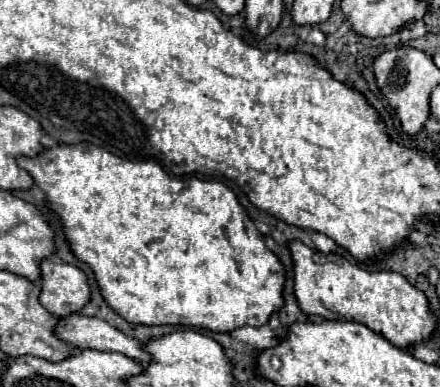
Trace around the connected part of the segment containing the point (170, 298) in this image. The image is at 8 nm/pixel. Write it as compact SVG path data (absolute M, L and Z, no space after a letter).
M59 143L55 147L45 147L35 157L17 157L17 163L33 177L35 185L45 193L49 209L59 217L63 225L65 239L73 251L73 255L87 263L95 275L95 281L101 289L103 299L107 305L117 311L123 319L135 323L135 325L183 325L183 327L197 327L197 329L209 329L219 333L229 333L231 329L251 325L261 327L269 321L271 313L275 313L283 305L283 283L285 283L285 269L279 263L279 259L265 247L261 233L255 229L253 221L245 213L245 209L239 205L233 191L215 179L201 179L201 177L169 177L159 163L155 161L129 161L121 159L109 151L105 151L99 145L93 143L77 143L77 145L65 145Z

